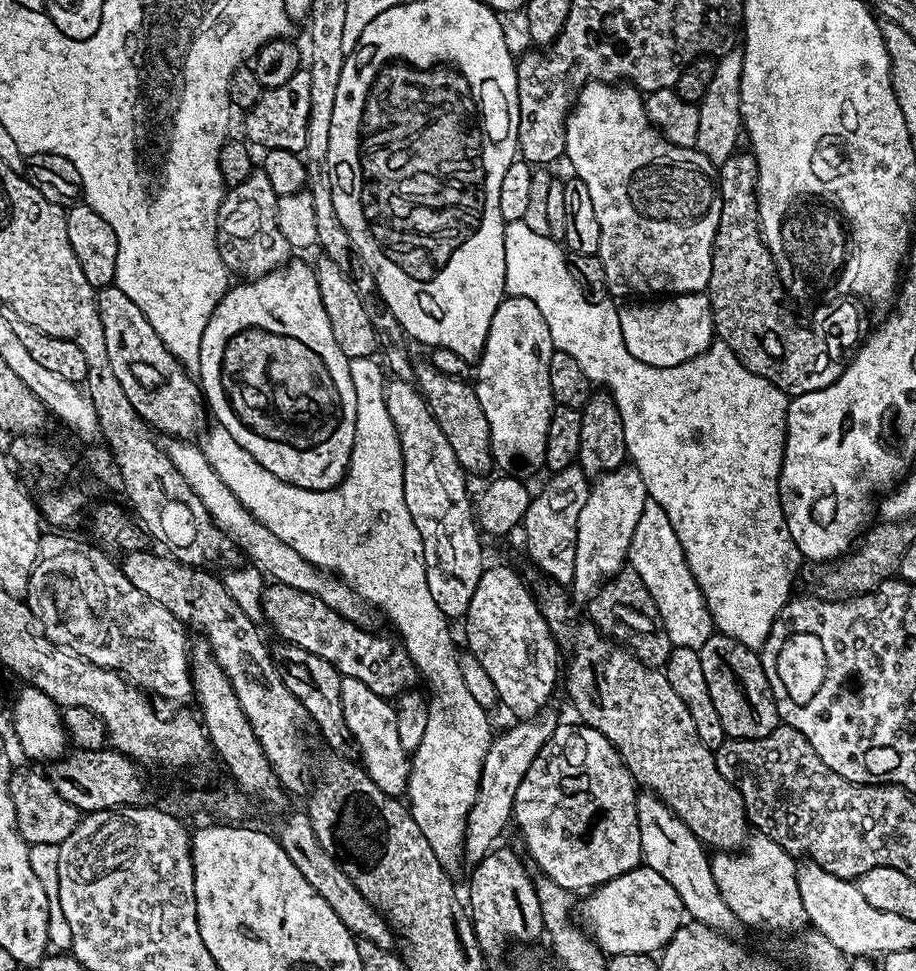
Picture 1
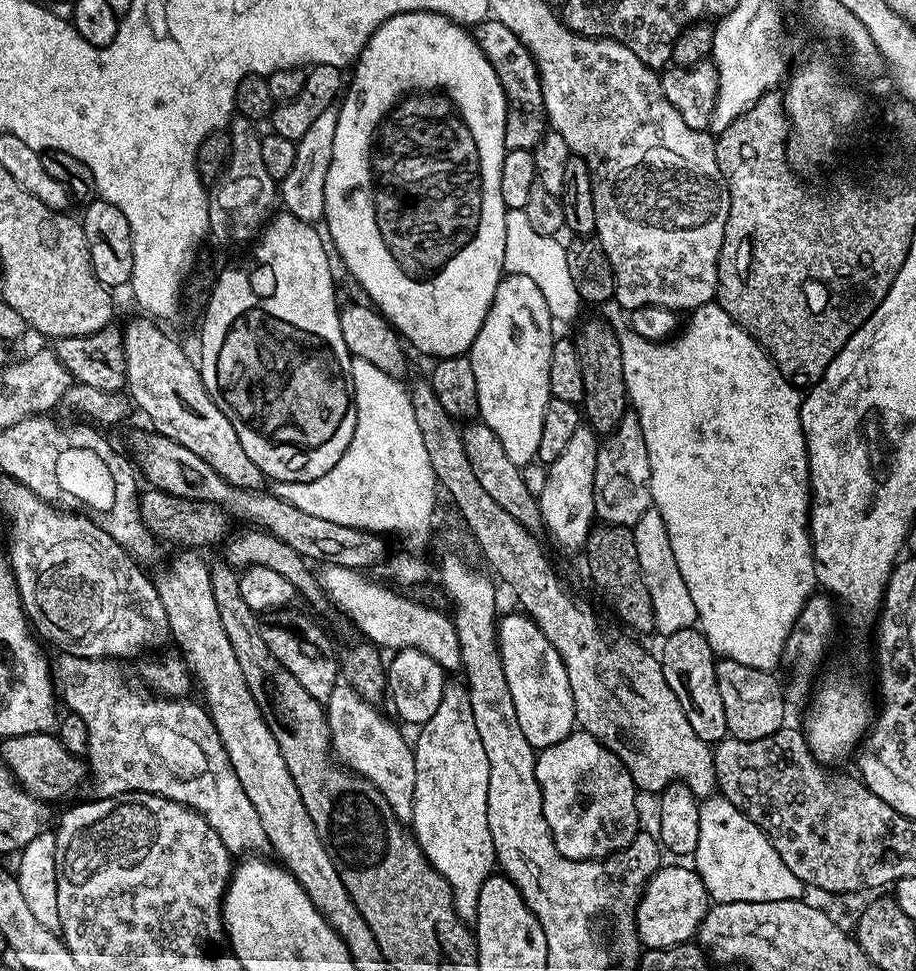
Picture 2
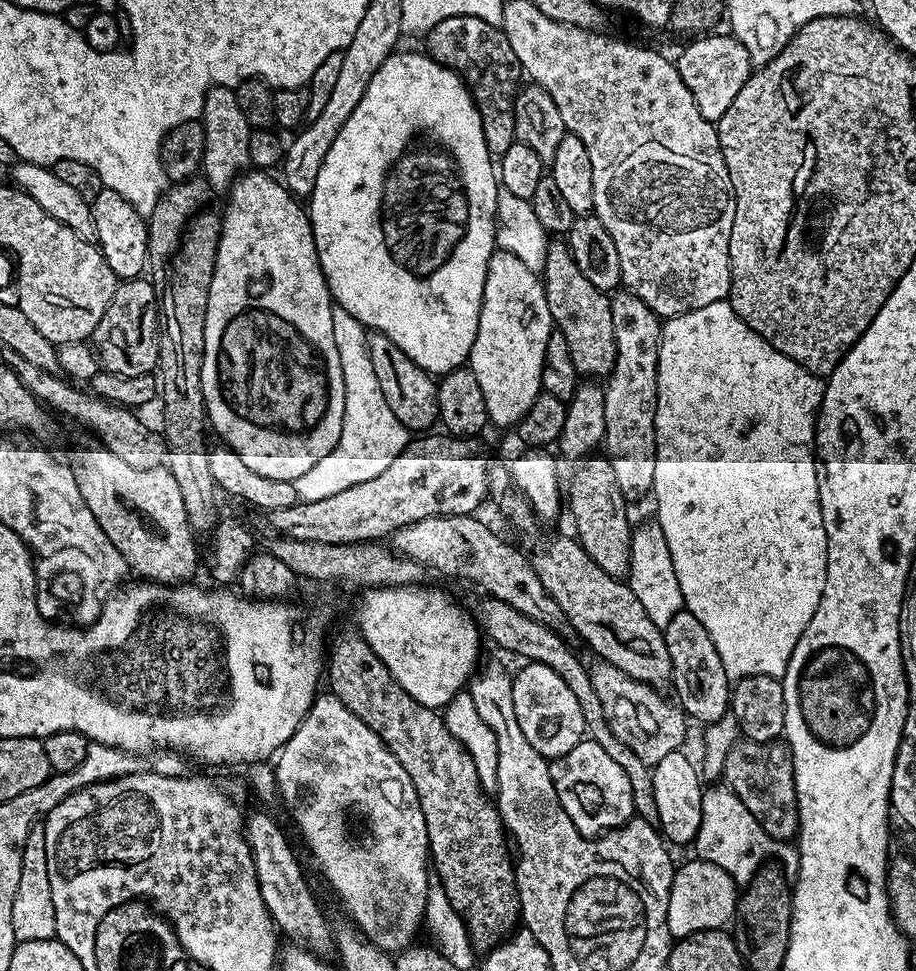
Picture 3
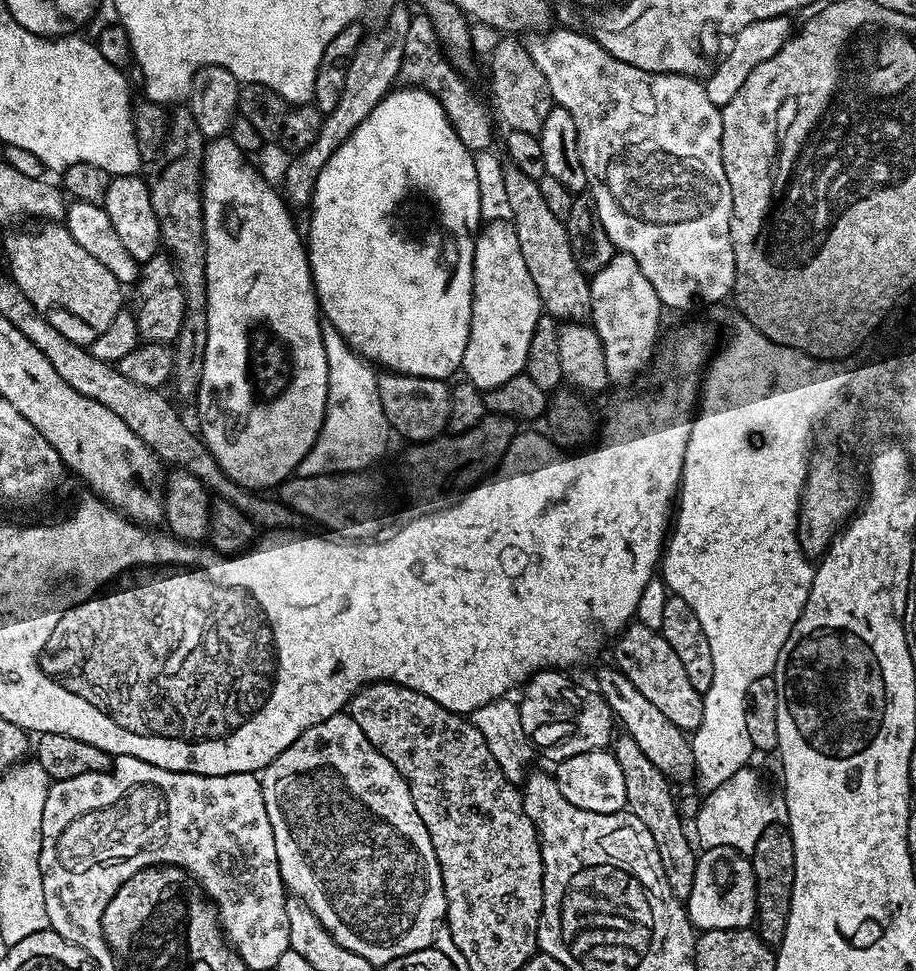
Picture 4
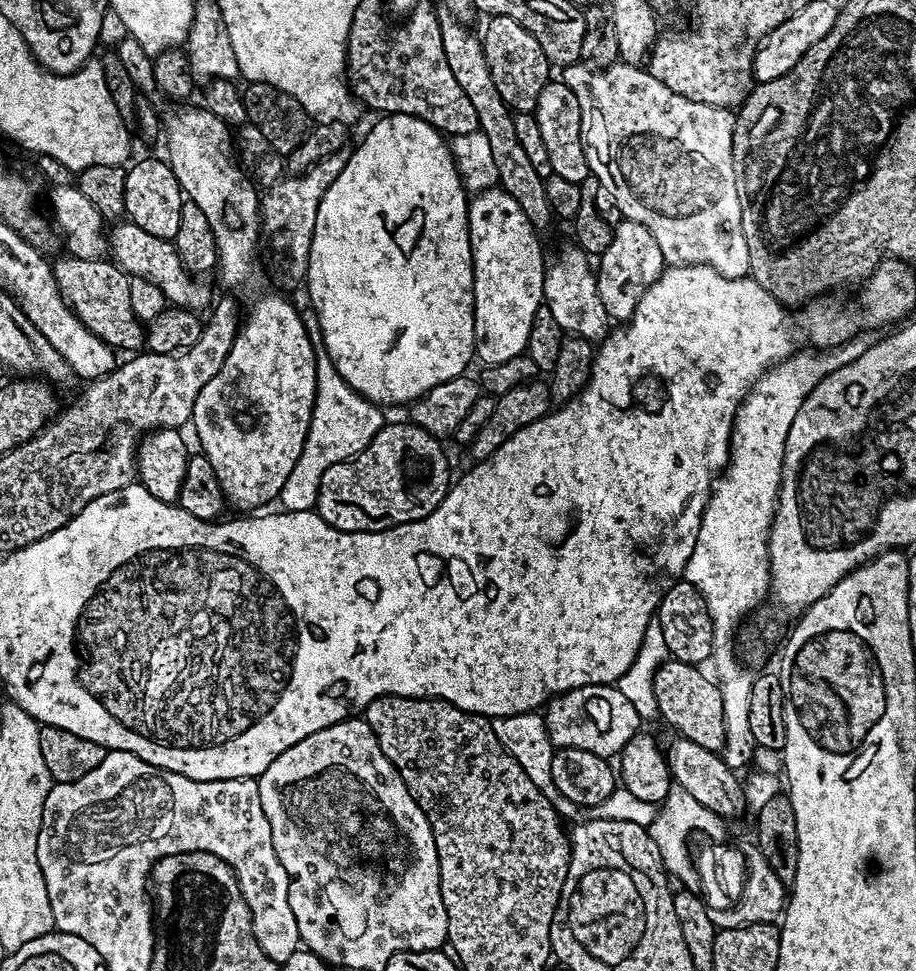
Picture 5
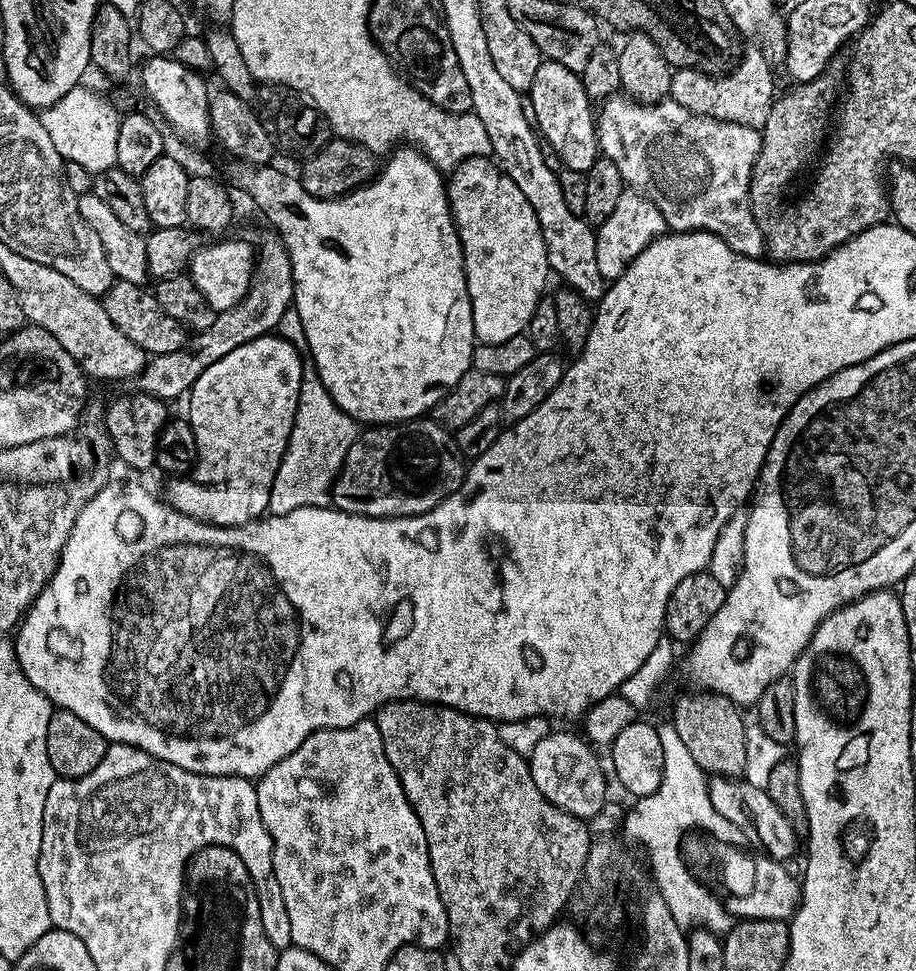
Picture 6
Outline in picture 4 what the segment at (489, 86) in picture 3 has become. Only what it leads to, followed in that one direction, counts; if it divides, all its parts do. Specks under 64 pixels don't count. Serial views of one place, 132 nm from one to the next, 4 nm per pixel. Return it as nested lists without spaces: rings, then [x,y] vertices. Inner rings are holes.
[[[423,14],[413,15],[410,22],[410,31],[406,34],[406,50],[400,67],[400,80],[414,88],[425,88],[430,95],[438,98],[438,102],[446,110],[446,116],[450,118],[452,129],[458,134],[458,138],[462,138],[462,146],[466,146],[473,154],[487,152],[493,147],[493,113],[490,108],[488,113],[488,108],[480,101],[479,94],[464,81],[467,79],[448,63],[434,26]]]

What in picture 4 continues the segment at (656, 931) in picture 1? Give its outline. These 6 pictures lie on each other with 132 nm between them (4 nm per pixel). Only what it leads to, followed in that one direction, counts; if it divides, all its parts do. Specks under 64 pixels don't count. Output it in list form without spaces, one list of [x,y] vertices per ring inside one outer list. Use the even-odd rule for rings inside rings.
[[[712,850],[704,855],[699,857],[694,870],[694,886],[690,886],[690,898],[686,902],[692,927],[700,932],[749,927],[756,920],[756,879],[751,859],[747,855],[733,855],[733,860],[728,864],[728,885],[720,889],[716,871],[720,868],[721,853]]]

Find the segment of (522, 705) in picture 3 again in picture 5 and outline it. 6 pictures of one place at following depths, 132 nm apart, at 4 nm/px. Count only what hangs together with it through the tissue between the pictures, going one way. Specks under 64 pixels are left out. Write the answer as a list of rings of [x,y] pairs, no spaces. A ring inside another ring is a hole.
[[[615,685],[578,687],[551,697],[544,710],[553,747],[586,750],[610,760],[617,757],[642,726],[640,715]]]

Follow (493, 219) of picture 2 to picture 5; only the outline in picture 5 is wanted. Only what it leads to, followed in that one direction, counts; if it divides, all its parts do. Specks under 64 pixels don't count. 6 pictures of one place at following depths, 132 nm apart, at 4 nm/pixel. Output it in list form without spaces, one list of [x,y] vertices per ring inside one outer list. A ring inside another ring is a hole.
[[[384,114],[380,120],[364,136],[364,141],[354,150],[348,152],[346,166],[342,166],[342,174],[330,182],[330,190],[322,198],[318,206],[318,218],[314,222],[314,238],[310,242],[310,258],[306,289],[310,306],[318,314],[318,322],[324,339],[326,354],[330,354],[330,362],[334,362],[334,370],[342,374],[342,378],[358,394],[365,396],[372,404],[411,405],[422,394],[426,394],[434,386],[442,382],[450,382],[450,378],[465,375],[469,371],[468,363],[473,363],[476,350],[474,338],[474,274],[472,273],[472,247],[468,233],[468,201],[469,193],[460,181],[456,169],[456,161],[452,158],[449,141],[437,128],[430,126],[422,118],[406,114]]]

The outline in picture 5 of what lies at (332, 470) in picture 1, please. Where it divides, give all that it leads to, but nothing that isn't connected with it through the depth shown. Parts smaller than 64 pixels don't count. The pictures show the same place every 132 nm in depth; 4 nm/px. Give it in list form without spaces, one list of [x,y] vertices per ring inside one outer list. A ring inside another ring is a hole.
[[[180,106],[177,112],[172,112],[162,124],[162,136],[168,139],[168,153],[166,159],[174,170],[174,178],[178,178],[181,188],[184,190],[185,197],[193,200],[198,206],[198,210],[202,210],[202,214],[206,214],[206,218],[210,218],[210,230],[214,230],[214,242],[216,243],[216,250],[218,253],[218,273],[220,272],[220,280],[224,284],[244,284],[252,276],[252,271],[256,268],[256,248],[258,252],[258,245],[261,243],[262,237],[260,235],[260,198],[258,195],[258,188],[250,179],[247,172],[240,167],[237,157],[234,155],[234,136],[230,131],[229,125],[224,124],[218,118],[214,118],[214,114],[210,114],[207,108],[197,106],[197,108],[184,108],[188,106]],[[284,296],[258,297],[248,312],[248,320],[246,316],[236,333],[233,345],[230,346],[230,354],[226,354],[226,362],[222,362],[222,370],[218,370],[218,374],[214,374],[214,378],[210,378],[210,382],[206,382],[206,386],[202,386],[202,390],[198,394],[198,402],[194,402],[190,424],[191,427],[196,427],[196,436],[200,439],[201,446],[204,447],[201,448],[202,455],[210,458],[210,466],[214,466],[214,474],[222,486],[225,501],[231,507],[233,504],[236,508],[244,508],[240,510],[256,510],[259,509],[256,508],[259,504],[268,504],[271,500],[273,503],[279,497],[282,486],[286,486],[286,478],[290,478],[290,470],[294,470],[294,462],[298,462],[298,458],[302,454],[302,446],[306,442],[313,402],[316,397],[316,351],[310,342],[300,313],[301,309],[295,308]]]

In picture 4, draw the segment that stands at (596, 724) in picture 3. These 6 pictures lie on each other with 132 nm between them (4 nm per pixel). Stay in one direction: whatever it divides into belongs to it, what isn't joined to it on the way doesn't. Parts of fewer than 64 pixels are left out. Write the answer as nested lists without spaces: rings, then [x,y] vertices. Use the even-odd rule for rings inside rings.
[[[626,734],[615,737],[610,751],[615,756],[618,766],[622,766],[622,778],[626,778],[627,811],[642,821],[642,826],[650,830],[654,838],[654,846],[658,846],[658,858],[662,858],[662,870],[666,874],[666,882],[670,882],[670,890],[682,902],[690,898],[690,886],[694,886],[694,870],[698,866],[698,852],[692,849],[688,836],[684,833],[685,821],[677,808],[677,797],[672,797],[670,781],[667,776],[642,754],[638,742]]]

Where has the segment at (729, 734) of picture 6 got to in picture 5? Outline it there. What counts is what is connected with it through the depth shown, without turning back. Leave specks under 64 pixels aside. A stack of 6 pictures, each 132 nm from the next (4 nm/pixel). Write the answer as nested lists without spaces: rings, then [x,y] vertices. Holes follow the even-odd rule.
[[[669,658],[654,674],[654,698],[658,698],[658,710],[676,736],[684,736],[690,742],[698,742],[705,750],[720,752],[726,738],[726,722],[722,714],[720,685],[711,675],[703,676],[694,664]]]

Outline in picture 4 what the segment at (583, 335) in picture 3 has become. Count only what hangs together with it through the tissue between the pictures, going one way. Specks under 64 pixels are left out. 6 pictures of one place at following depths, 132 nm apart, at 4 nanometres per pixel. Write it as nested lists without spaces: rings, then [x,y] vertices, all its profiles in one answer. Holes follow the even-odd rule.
[[[511,166],[505,167],[504,177],[512,211],[510,222],[516,227],[522,259],[526,262],[526,270],[530,270],[530,278],[534,278],[543,311],[560,322],[587,321],[592,314],[590,280],[574,258],[565,221],[554,218],[554,213],[546,207],[542,190],[534,178]]]

